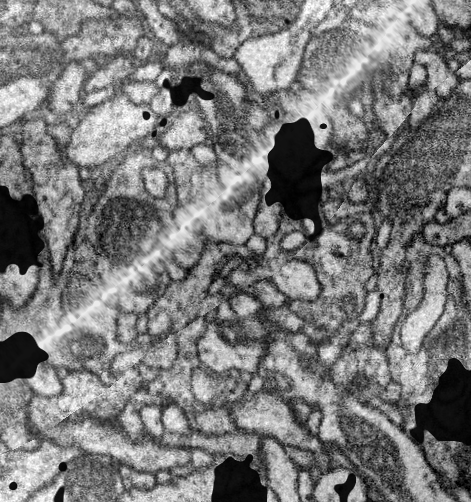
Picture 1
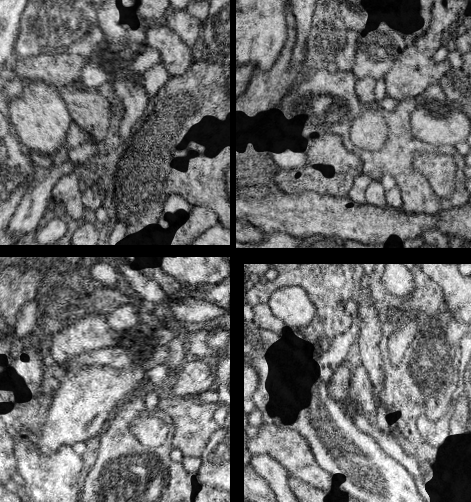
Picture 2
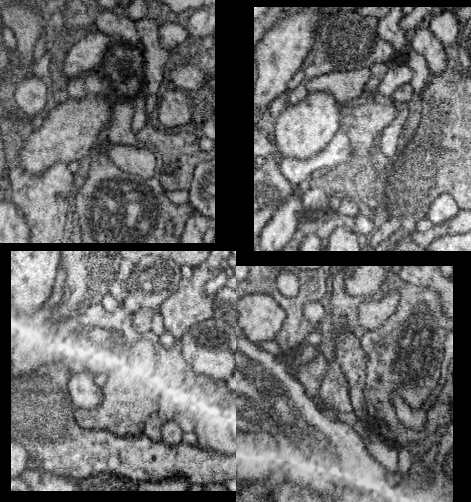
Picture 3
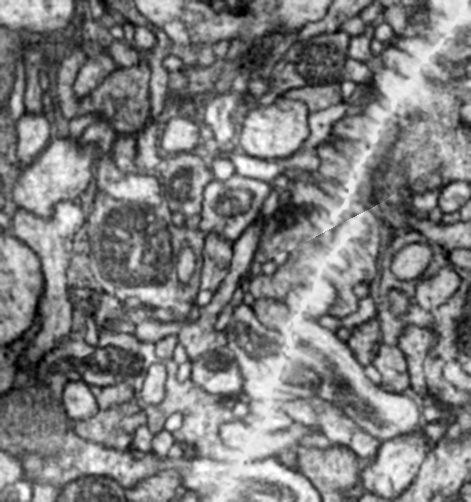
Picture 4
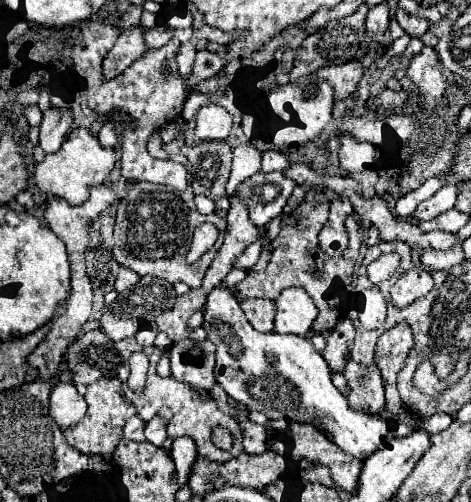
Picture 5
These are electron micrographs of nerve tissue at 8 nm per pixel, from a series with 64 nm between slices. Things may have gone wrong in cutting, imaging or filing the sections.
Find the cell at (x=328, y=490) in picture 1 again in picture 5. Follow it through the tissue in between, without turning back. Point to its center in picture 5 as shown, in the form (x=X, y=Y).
(x=383, y=473)

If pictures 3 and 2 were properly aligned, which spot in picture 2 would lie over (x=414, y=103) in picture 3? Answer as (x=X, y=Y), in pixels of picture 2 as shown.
(x=145, y=94)

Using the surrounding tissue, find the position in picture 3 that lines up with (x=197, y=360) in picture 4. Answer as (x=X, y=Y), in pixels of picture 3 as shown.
(x=179, y=334)

